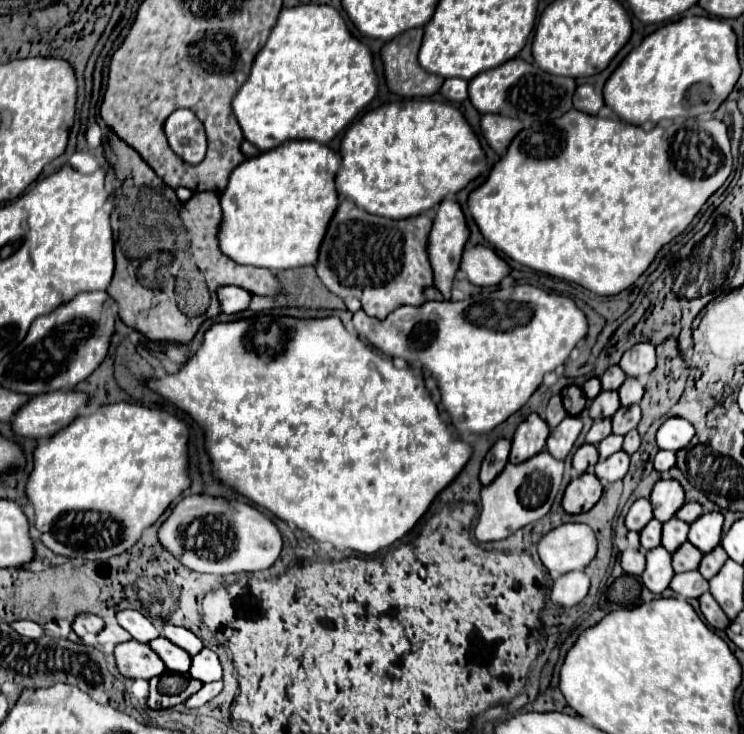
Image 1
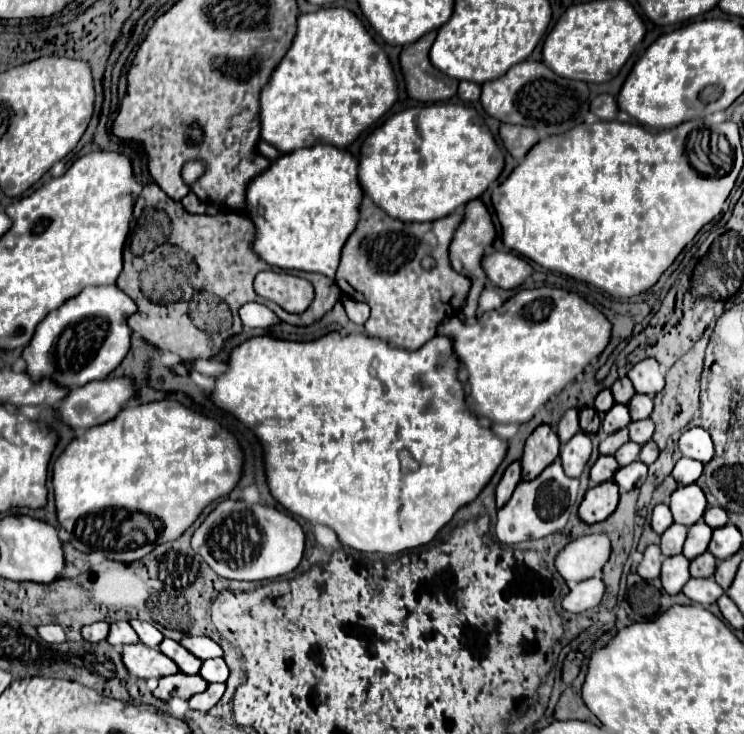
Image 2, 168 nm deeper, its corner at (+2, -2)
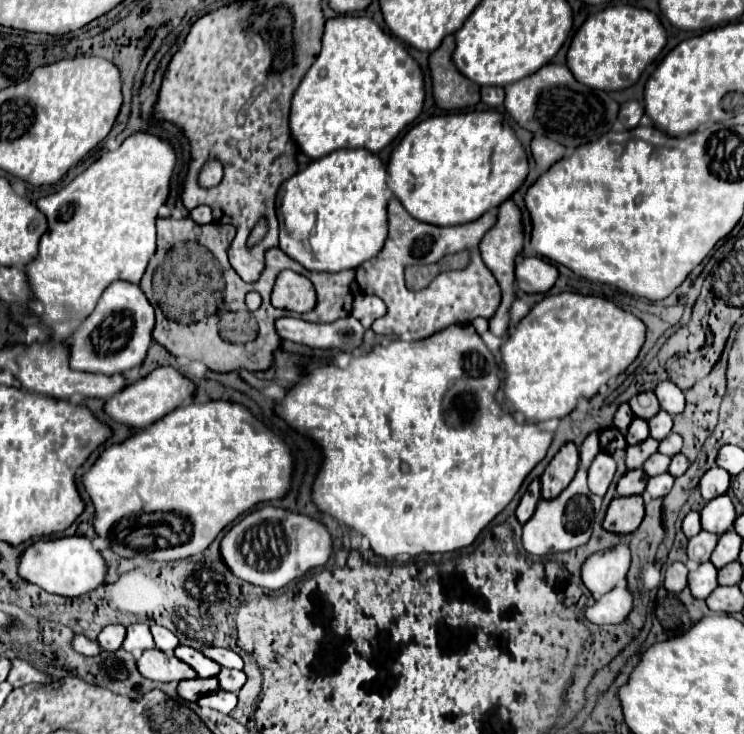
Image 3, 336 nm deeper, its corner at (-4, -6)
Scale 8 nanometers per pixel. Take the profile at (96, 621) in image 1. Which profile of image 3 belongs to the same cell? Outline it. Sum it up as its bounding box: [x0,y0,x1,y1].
[97,625,125,651]

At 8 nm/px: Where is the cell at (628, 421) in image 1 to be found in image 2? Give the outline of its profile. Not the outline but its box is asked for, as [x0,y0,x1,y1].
[627,419,653,443]

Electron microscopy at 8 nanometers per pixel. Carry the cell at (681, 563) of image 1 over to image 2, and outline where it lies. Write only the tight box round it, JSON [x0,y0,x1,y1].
[689,551,717,577]

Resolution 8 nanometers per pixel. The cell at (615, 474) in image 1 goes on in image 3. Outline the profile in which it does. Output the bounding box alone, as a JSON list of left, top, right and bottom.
[647,473,675,497]

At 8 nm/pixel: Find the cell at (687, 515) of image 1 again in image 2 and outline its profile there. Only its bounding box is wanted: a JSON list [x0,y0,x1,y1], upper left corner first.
[703,507,727,527]

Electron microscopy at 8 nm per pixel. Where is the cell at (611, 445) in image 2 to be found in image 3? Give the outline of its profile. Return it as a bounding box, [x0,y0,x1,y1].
[627,439,659,469]

